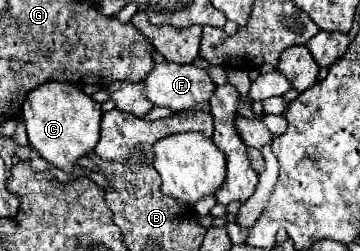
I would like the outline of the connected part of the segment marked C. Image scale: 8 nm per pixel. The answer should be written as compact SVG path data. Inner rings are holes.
M47 81L27 93L21 107L21 117L27 127L29 143L47 159L51 165L71 173L75 161L91 151L99 141L101 103L93 101L83 89L69 81Z

